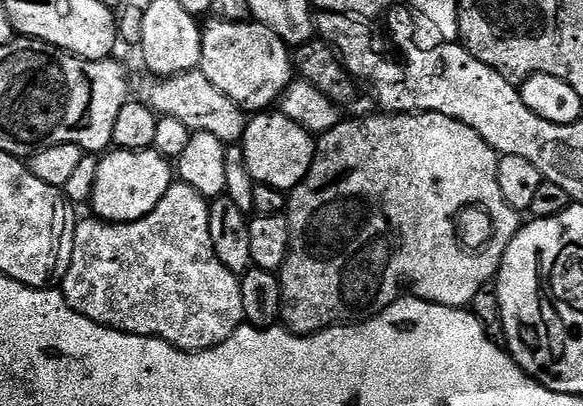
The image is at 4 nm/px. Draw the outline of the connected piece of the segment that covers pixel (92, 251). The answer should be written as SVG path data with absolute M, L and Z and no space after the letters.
M181 182L171 184L168 194L160 198L158 205L144 218L131 224L107 224L105 220L89 219L82 220L79 224L77 221L73 225L72 262L68 266L66 276L60 282L60 291L74 312L79 312L84 318L103 324L106 328L114 328L117 332L127 332L133 336L155 336L156 339L168 342L172 347L180 348L184 352L207 352L209 348L220 346L237 328L243 327L244 302L240 298L240 279L232 274L232 270L228 270L228 266L220 262L220 258L216 258L216 250L212 250L212 234L210 233L210 205L207 197L192 190L192 186Z

